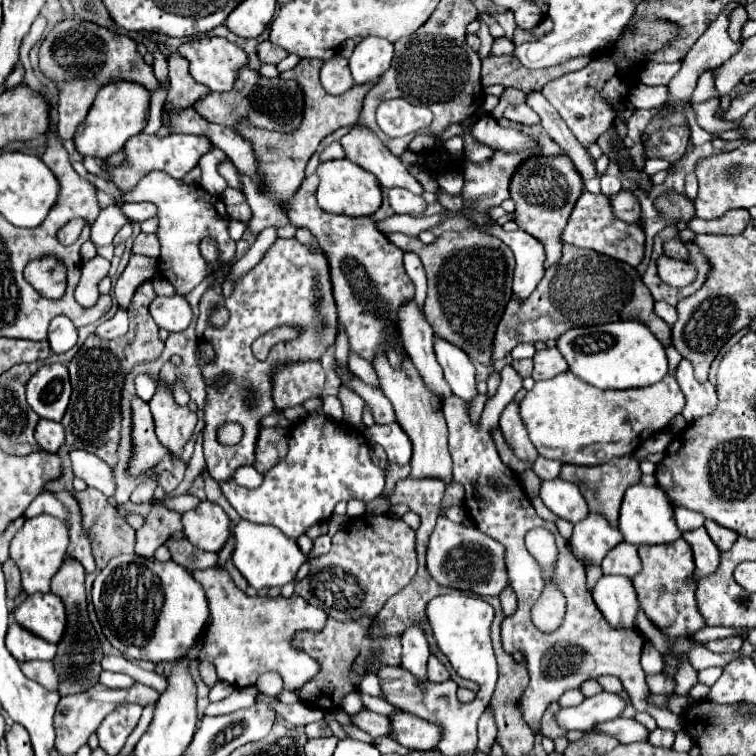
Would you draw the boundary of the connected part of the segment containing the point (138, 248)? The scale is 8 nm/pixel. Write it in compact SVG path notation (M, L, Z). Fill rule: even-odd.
M139 234L133 244L133 254L145 254L151 258L159 258L159 242L155 234Z

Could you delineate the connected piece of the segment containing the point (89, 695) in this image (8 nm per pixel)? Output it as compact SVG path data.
M135 682L131 688L107 688L103 684L93 686L87 692L81 694L73 694L73 696L65 696L59 700L57 704L57 712L55 712L55 720L53 720L53 728L55 728L55 748L59 754L75 754L83 744L87 744L87 738L99 728L101 720L111 714L119 704L123 702L137 702L141 706L147 706L151 702L157 700L157 692L145 684Z

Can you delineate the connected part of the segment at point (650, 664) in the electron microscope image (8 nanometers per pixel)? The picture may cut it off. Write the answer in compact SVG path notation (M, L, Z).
M645 640L643 650L641 650L641 666L643 666L643 670L645 670L647 674L649 674L649 672L661 672L661 668L663 668L663 660L661 660L661 658L663 658L663 656L661 656L661 652L655 650L653 642Z

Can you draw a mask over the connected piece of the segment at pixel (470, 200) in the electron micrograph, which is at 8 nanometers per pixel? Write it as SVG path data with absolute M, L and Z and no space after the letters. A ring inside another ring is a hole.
M529 152L523 154L495 154L493 160L483 164L467 164L463 162L465 188L463 198L465 206L473 206L475 210L485 214L487 206L499 206L509 198L509 180L517 170L517 164L527 160Z

